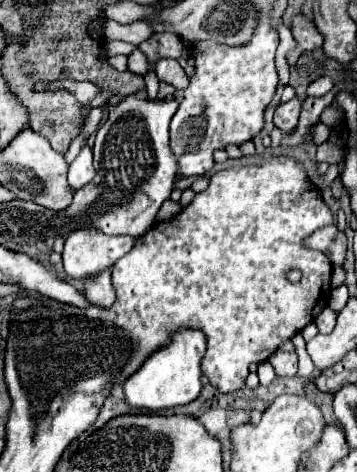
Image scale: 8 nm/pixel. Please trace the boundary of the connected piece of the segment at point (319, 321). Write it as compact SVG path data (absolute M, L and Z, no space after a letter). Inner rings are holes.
M322 311L316 319L314 319L316 327L320 333L330 333L334 329L336 323L336 311Z

